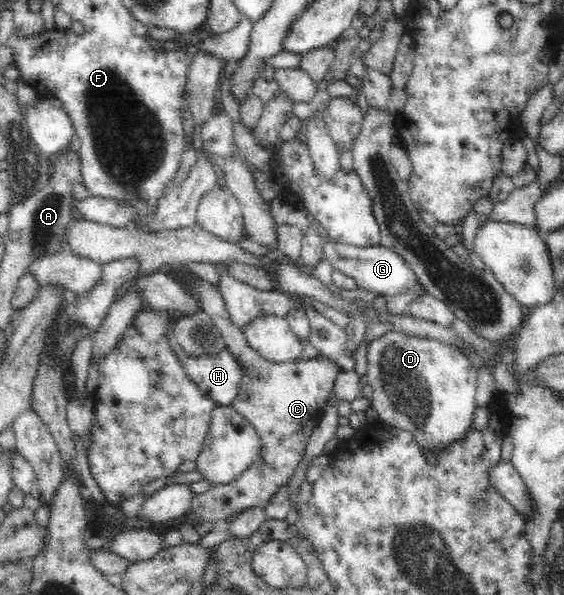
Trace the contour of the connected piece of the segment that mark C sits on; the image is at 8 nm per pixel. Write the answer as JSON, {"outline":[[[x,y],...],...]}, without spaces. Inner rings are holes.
{"outline":[[[191,272],[179,277],[178,283],[184,285],[186,291],[199,301],[201,309],[214,320],[214,325],[226,340],[226,349],[244,368],[238,395],[230,406],[254,426],[262,442],[262,449],[254,463],[242,475],[230,483],[216,484],[208,491],[194,495],[185,519],[190,520],[191,525],[207,528],[216,521],[226,520],[233,513],[240,515],[244,510],[256,506],[265,508],[271,497],[289,481],[304,458],[310,435],[342,369],[320,353],[315,359],[289,363],[273,363],[263,359],[248,345],[244,332],[232,323],[218,286]]]}

